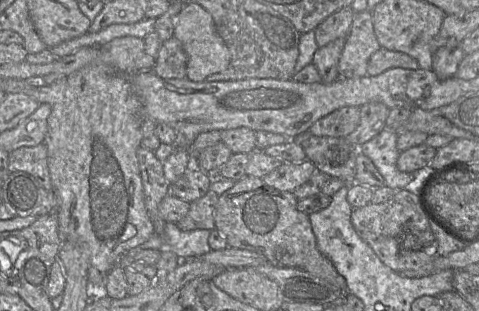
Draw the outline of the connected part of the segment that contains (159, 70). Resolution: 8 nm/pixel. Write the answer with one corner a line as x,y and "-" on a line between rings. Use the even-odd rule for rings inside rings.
174,36
163,42
156,57
154,72
164,79
187,78
188,56
182,43

